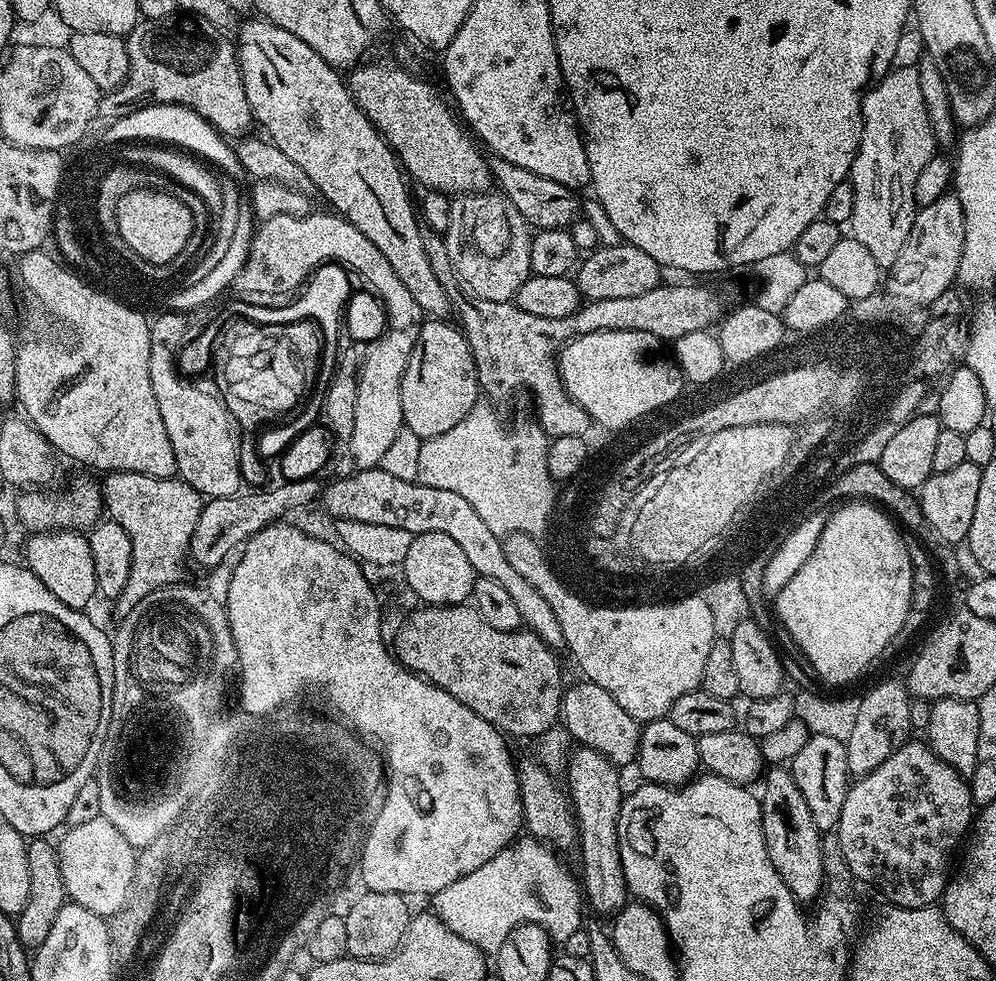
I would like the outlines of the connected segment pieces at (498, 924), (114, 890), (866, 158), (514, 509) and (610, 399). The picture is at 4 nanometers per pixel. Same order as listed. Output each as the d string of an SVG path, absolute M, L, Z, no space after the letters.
M517 838L494 854L486 866L470 870L470 874L450 882L450 886L431 897L434 914L454 934L466 938L485 954L495 954L506 934L519 924L542 926L553 942L562 942L578 927L578 880L573 869L571 872L555 855L549 845L535 838Z
M103 818L82 822L82 826L71 826L67 831L58 840L60 869L67 899L94 914L109 918L128 900L128 892L135 879L137 849L124 837L122 830L118 830L118 826Z
M919 67L892 69L864 93L862 142L858 146L858 154L850 173L855 192L850 236L851 239L862 242L866 250L870 250L870 255L874 257L874 262L878 262L881 270L891 269L892 264L898 262L898 254L902 254L902 246L906 246L906 238L910 238L912 219L918 211L914 202L914 186L924 167L933 163L935 156L932 155L938 151L926 102L922 98L922 86L918 83L919 77Z
M477 402L474 407L470 410L470 414L466 414L466 418L462 418L462 422L458 422L458 426L453 426L450 430L446 430L446 434L438 434L434 438L430 438L429 440L424 441L424 445L422 446L422 454L418 454L418 480L419 483L425 484L426 486L438 486L438 490L454 490L454 494L462 494L462 498L466 498L466 502L470 502L470 506L474 506L474 510L478 510L478 514L482 517L482 522L486 522L486 526L490 526L490 530L494 530L494 534L501 538L507 538L507 536L512 536L515 532L525 532L526 535L532 536L528 538L536 538L536 535L539 534L540 531L543 530L544 527L549 527L550 517L553 515L554 509L557 507L557 499L558 492L557 489L552 489L554 487L554 481L552 479L552 475L550 474L550 470L546 466L546 458L548 457L548 446L550 443L549 437L545 436L544 431L541 430L539 423L533 422L531 419L528 420L520 420L517 422L513 428L507 428L506 425L500 424L500 416L495 412L492 408L493 405L488 402Z
M610 330L609 332L595 332L582 334L567 344L558 357L560 380L564 389L570 394L582 410L586 410L589 421L601 424L602 427L614 427L624 424L634 416L640 415L648 408L653 411L662 410L671 400L680 396L680 391L686 388L686 381L681 373L680 365L675 359L660 356L662 341L649 332L638 330Z

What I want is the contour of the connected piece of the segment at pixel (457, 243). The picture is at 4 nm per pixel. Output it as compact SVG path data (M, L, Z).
M488 192L460 194L452 200L450 226L442 233L448 263L460 283L473 296L490 302L515 301L522 282L532 275L530 226L502 194Z

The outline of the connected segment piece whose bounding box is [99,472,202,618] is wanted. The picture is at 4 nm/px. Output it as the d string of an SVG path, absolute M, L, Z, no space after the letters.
M110 472L99 481L100 496L104 499L104 512L126 534L130 534L130 550L132 561L130 562L130 578L126 578L126 590L114 602L117 617L123 618L134 610L139 599L157 590L164 590L167 584L176 584L184 576L184 563L188 564L191 536L198 524L199 514L202 507L202 497L195 492L185 480L173 478L159 480L150 478L146 474L134 474L133 472Z

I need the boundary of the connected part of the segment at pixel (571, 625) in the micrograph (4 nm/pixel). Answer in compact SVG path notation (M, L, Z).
M536 542L525 550L525 560L512 560L514 570L550 602L554 614L558 618L558 626L562 626L564 648L572 651L578 667L584 671L585 681L602 686L626 714L635 720L647 722L667 717L670 706L674 706L682 694L697 691L702 685L702 670L706 666L706 657L710 655L710 646L718 638L715 622L718 619L713 605L699 594L693 594L682 605L672 605L672 608L640 609L639 611L603 611L595 603L587 604L580 596L575 596L562 581L556 577L551 563L542 554L541 545Z

